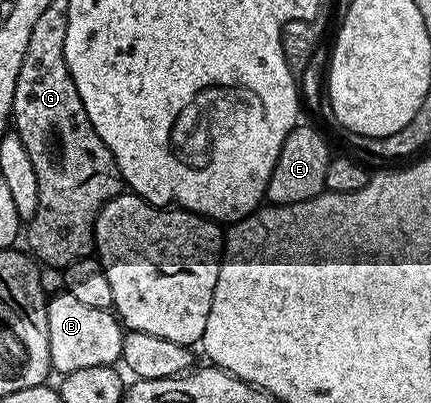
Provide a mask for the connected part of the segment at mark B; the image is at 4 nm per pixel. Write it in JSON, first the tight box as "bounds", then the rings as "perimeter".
{"bounds":[47,290,124,374],"perimeter":[[[59,290],[47,302],[49,322],[49,346],[51,367],[56,373],[66,374],[73,370],[85,370],[93,366],[115,366],[123,355],[124,325],[111,308],[85,306],[73,294]]]}

